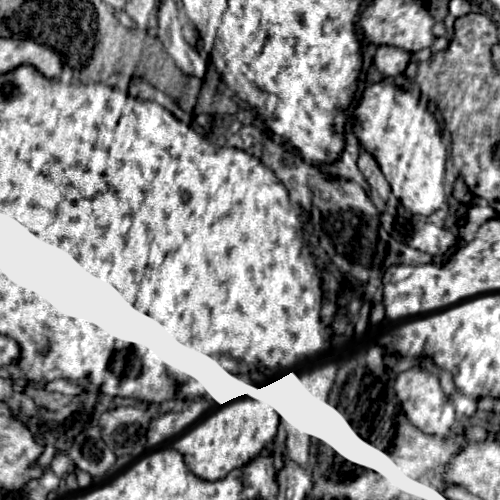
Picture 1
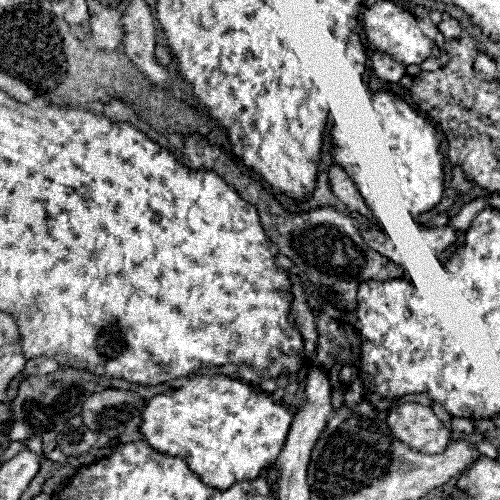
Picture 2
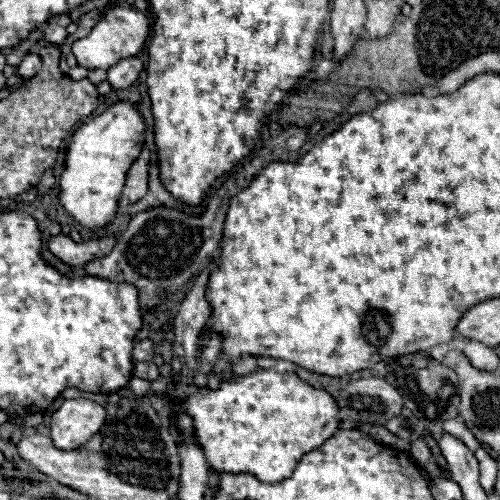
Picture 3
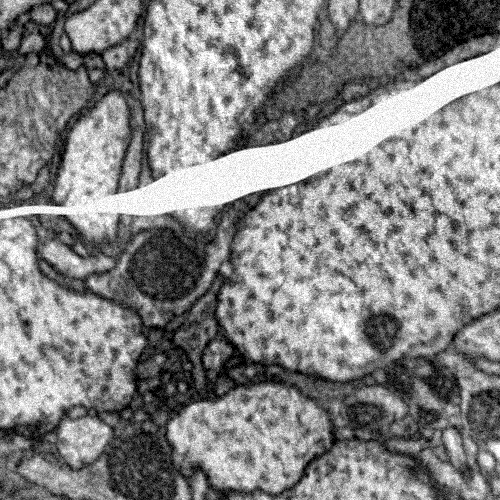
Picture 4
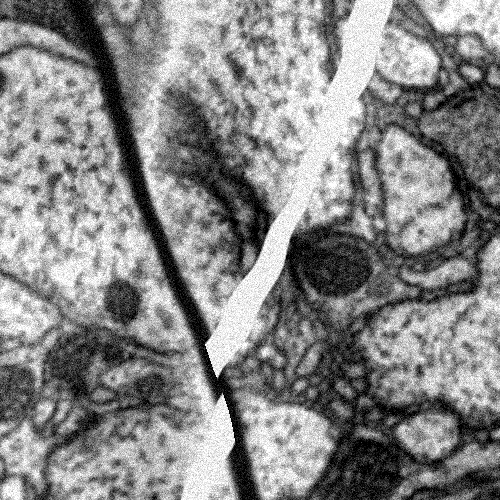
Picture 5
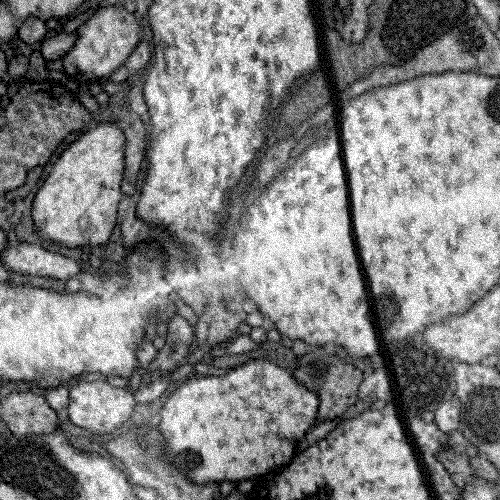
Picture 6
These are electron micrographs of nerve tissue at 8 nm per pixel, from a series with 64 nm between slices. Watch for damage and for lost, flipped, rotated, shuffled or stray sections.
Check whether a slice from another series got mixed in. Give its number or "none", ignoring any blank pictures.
none

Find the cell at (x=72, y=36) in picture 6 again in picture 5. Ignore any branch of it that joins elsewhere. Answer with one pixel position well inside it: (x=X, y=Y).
(x=468, y=72)

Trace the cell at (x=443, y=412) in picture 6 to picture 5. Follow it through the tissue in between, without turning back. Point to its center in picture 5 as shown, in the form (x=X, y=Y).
(x=41, y=413)

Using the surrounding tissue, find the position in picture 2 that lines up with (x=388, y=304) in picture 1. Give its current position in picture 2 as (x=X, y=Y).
(x=361, y=312)

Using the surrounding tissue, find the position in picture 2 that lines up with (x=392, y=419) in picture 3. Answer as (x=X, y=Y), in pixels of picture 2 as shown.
(x=90, y=429)

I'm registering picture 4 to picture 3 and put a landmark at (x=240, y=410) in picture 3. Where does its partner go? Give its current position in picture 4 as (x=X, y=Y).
(x=244, y=423)

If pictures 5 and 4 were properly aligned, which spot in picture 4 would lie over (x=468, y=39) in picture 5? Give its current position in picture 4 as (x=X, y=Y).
(x=38, y=6)

